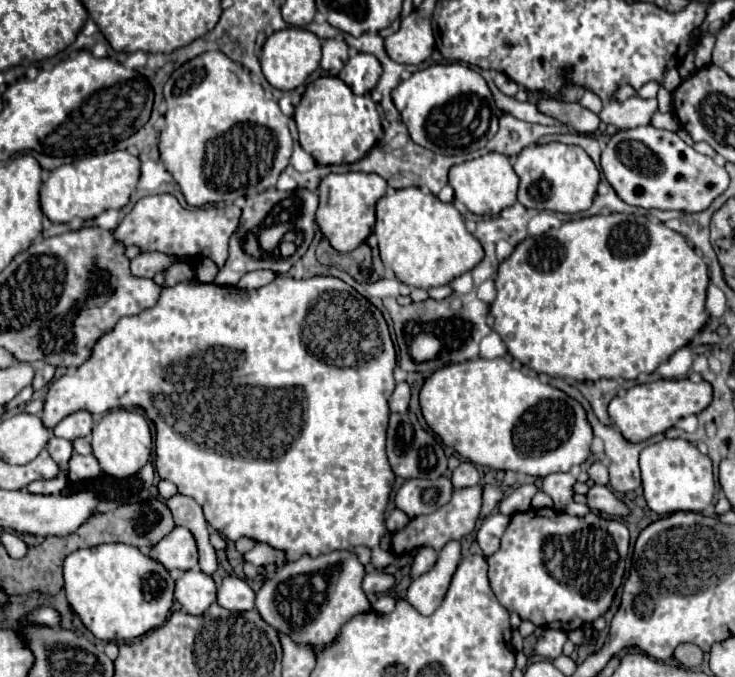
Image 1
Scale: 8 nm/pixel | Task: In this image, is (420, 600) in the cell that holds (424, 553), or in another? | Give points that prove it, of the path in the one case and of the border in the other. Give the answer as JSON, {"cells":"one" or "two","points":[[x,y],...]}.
{"cells":"two","points":[[412,579],[421,576],[421,574],[426,574],[435,567],[437,560],[439,560],[438,551]]}

